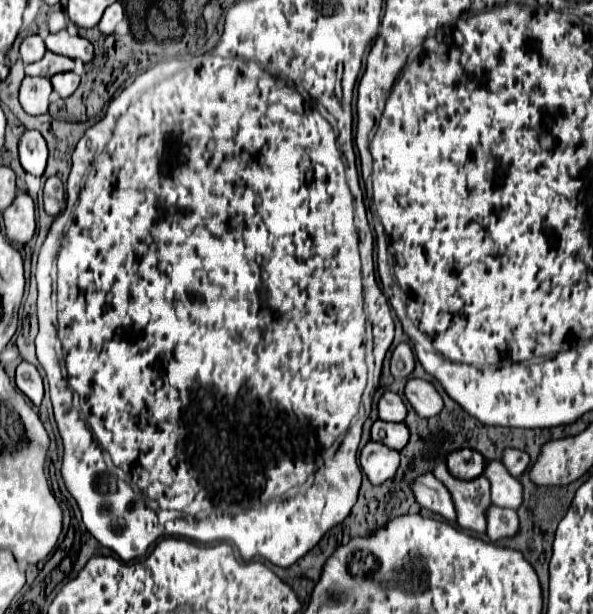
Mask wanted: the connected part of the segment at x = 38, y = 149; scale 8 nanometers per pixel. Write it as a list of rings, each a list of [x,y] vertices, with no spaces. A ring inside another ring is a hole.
[[[28,129],[20,137],[18,149],[20,149],[20,163],[24,171],[32,173],[34,177],[40,177],[46,169],[46,159],[48,159],[48,147],[44,137],[34,129]]]

